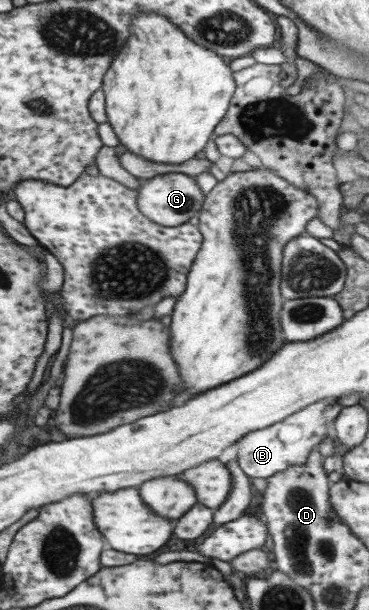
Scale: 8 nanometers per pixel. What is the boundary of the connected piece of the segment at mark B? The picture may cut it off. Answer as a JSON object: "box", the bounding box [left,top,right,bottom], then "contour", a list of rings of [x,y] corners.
{"box":[235,398,341,478],"contour":[[[324,398],[284,418],[281,422],[244,436],[235,446],[241,468],[252,478],[271,478],[285,467],[302,465],[307,455],[326,435],[325,422],[334,420],[341,410],[335,398]]]}

